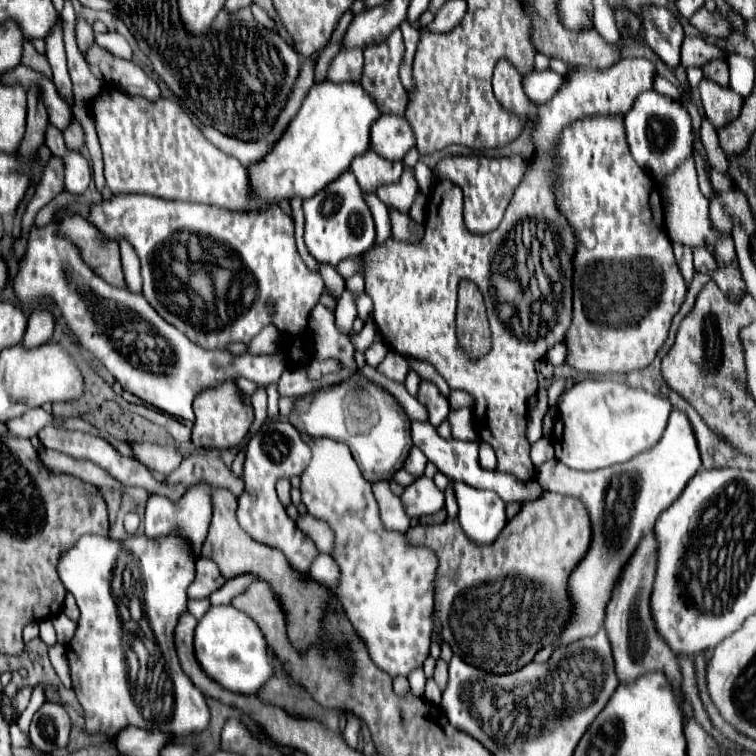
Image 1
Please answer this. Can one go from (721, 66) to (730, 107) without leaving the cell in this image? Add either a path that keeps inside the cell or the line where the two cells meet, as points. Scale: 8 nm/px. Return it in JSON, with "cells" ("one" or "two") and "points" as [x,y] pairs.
{"cells":"two","points":[[703,78],[709,79],[710,81],[717,83],[718,85],[720,85],[720,87],[728,88]]}

